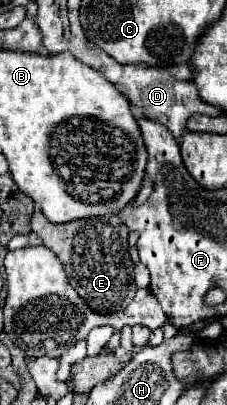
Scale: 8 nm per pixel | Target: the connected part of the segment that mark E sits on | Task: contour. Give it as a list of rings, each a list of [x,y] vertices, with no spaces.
[[[42,212],[32,216],[32,232],[50,248],[66,266],[70,284],[78,296],[98,314],[114,314],[132,302],[136,294],[134,262],[128,254],[128,228],[120,216],[100,216],[68,224],[52,224]]]

